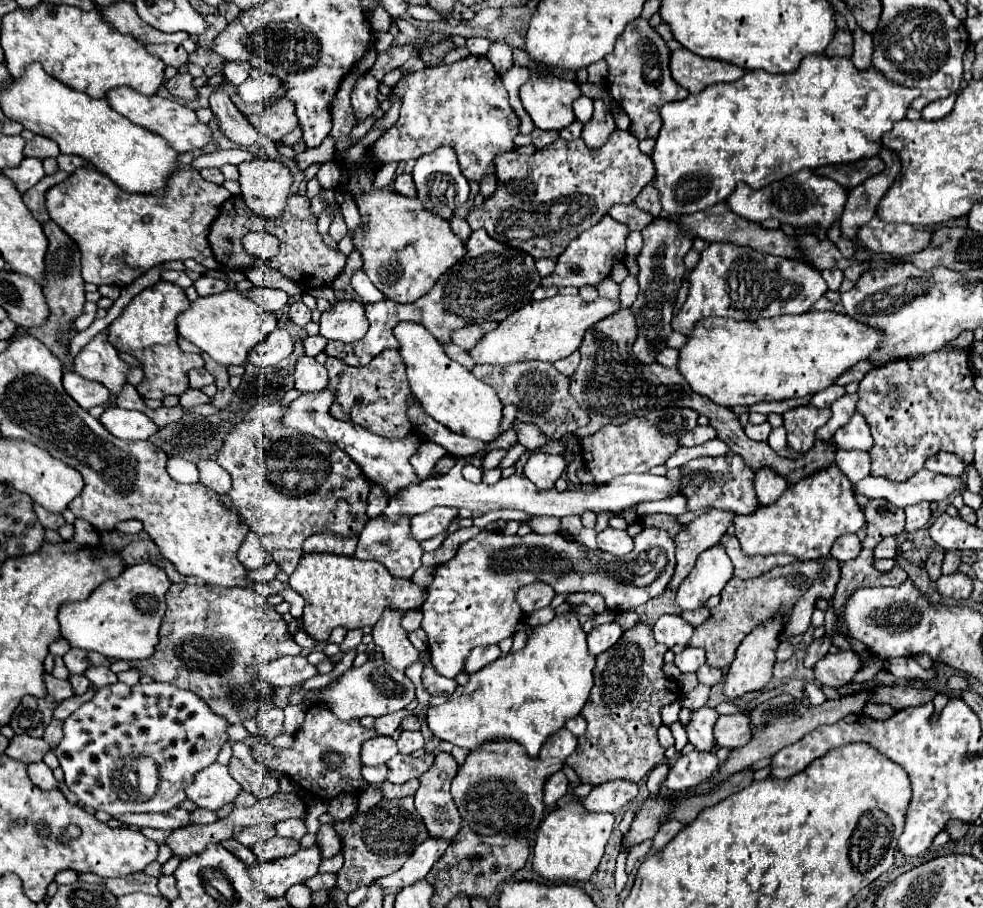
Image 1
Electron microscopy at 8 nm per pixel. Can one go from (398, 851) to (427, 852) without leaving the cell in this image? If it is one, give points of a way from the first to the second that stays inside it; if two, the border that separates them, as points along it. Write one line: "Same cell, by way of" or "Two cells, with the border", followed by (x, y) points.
Two cells, with the border (376, 882), (379, 878), (395, 873), (399, 868), (402, 868), (403, 864), (407, 862), (410, 855), (416, 850), (416, 847), (430, 837)

